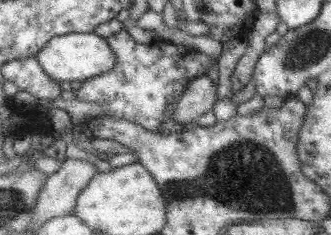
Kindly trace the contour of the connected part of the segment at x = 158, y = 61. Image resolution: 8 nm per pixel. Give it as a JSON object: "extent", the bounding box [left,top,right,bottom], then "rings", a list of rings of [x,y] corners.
{"extent":[75,28,217,134],"rings":[[[124,28],[103,39],[115,56],[114,66],[97,77],[83,80],[75,90],[75,99],[97,102],[101,106],[101,118],[129,120],[152,134],[160,133],[166,106],[184,92],[192,77],[206,74],[208,67],[217,60],[192,47],[174,45],[163,39],[138,44]]]}

